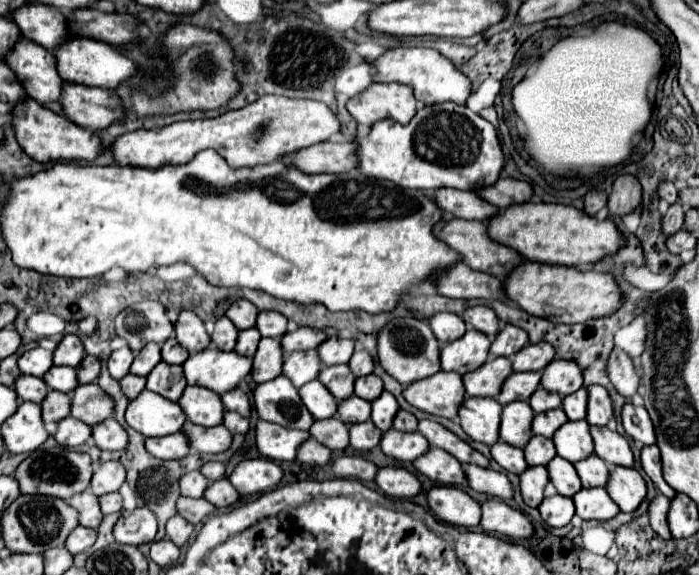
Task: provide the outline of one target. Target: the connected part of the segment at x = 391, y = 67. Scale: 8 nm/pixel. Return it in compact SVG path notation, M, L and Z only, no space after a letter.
M397 47L389 49L381 57L373 59L373 65L377 67L377 81L383 83L405 83L415 89L415 97L421 105L437 105L445 101L453 101L459 105L465 105L471 95L471 81L465 77L455 65L449 63L439 51L435 49L423 49L423 47Z

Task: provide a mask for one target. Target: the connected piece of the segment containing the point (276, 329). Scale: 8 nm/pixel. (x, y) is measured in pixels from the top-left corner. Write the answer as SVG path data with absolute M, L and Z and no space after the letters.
M261 311L257 317L257 329L263 337L281 339L287 333L287 317L277 311Z

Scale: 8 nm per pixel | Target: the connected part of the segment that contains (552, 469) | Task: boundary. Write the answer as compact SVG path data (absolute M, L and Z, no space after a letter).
M555 457L549 465L549 477L551 483L557 487L557 491L565 497L573 497L577 491L581 491L581 479L575 471L575 465L563 457Z

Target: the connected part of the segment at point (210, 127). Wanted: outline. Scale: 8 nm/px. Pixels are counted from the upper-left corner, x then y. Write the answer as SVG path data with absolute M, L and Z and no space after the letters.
M265 95L243 109L227 111L215 119L179 121L159 131L139 129L133 133L125 133L113 143L113 153L117 163L121 165L159 169L163 165L185 165L199 151L211 147L221 153L231 167L255 167L279 161L281 157L297 153L315 143L323 143L339 131L341 123L337 119L337 113L321 101Z

